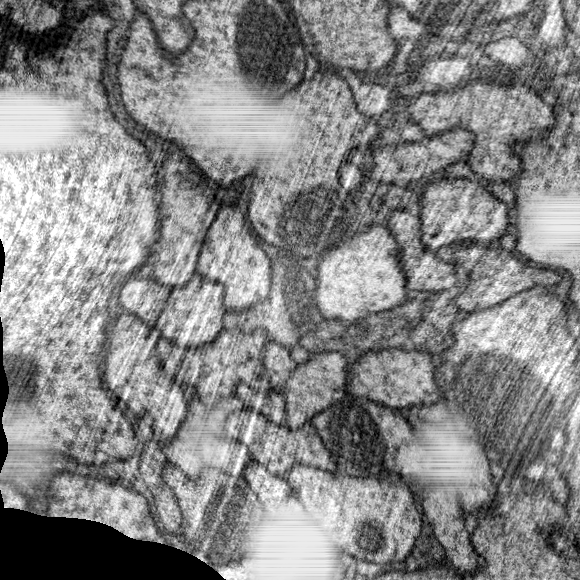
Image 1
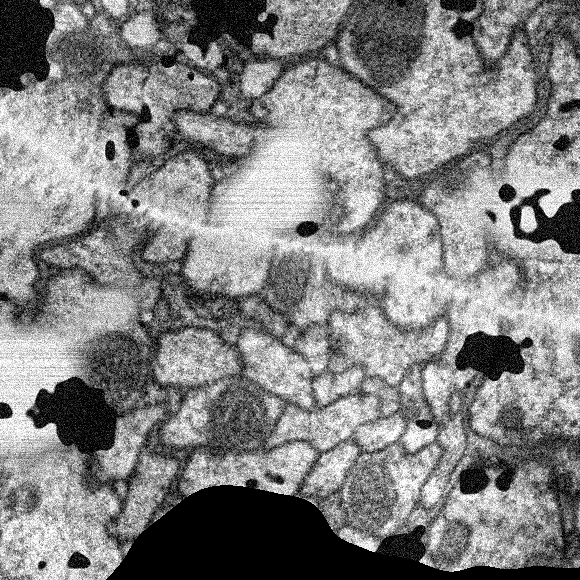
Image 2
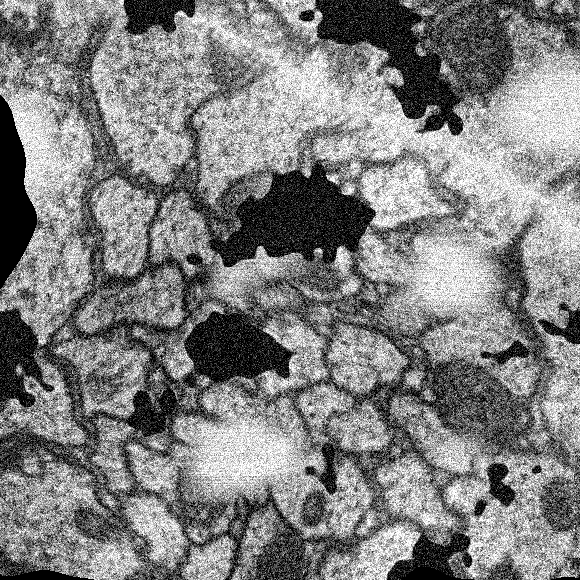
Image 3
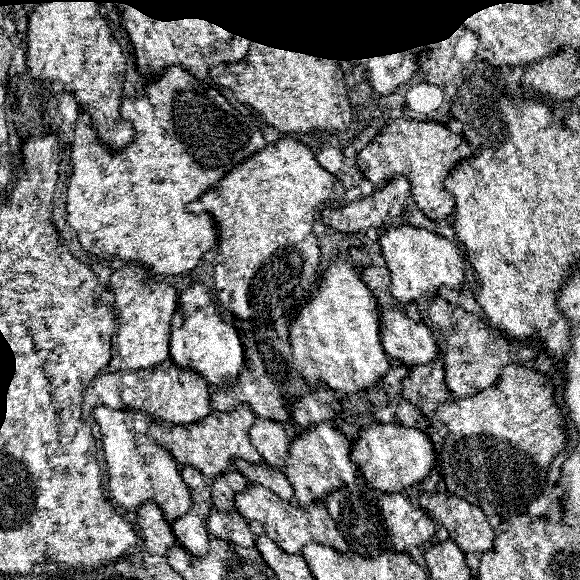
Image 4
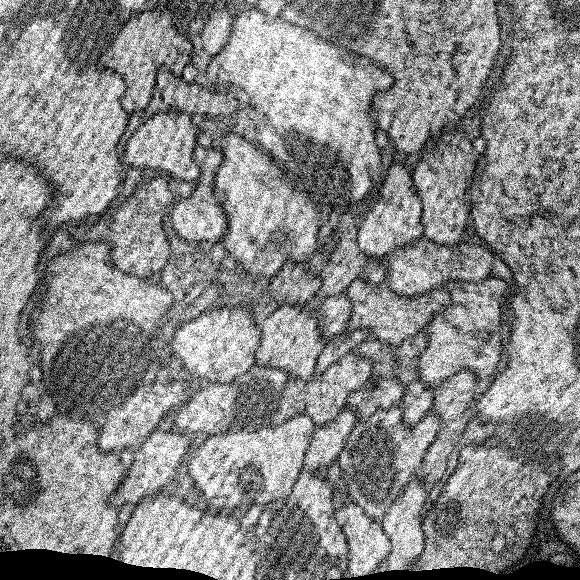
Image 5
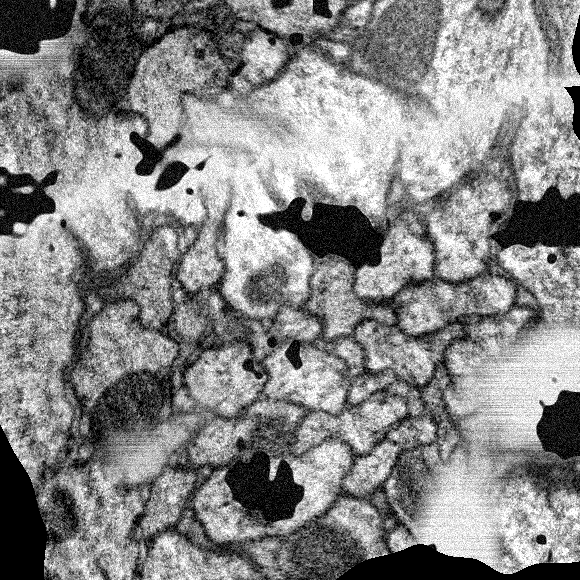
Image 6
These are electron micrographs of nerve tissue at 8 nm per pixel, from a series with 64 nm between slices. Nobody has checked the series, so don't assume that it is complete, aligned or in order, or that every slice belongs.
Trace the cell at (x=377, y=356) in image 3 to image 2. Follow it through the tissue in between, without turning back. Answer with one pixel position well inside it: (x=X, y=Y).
(x=192, y=357)

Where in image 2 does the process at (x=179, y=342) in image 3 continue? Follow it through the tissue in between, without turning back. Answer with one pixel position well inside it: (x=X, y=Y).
(x=366, y=339)

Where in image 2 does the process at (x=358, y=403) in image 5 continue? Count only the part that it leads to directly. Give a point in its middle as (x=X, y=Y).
(x=375, y=437)

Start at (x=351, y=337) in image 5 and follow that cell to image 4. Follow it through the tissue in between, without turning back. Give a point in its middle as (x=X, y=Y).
(x=275, y=481)

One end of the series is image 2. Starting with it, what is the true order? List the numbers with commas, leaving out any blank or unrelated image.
2, 1, 4, 5, 6, 3

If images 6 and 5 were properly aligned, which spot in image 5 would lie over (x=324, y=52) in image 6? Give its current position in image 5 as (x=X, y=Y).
(x=264, y=3)

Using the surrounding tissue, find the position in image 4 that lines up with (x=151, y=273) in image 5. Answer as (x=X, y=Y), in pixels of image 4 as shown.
(x=458, y=389)

